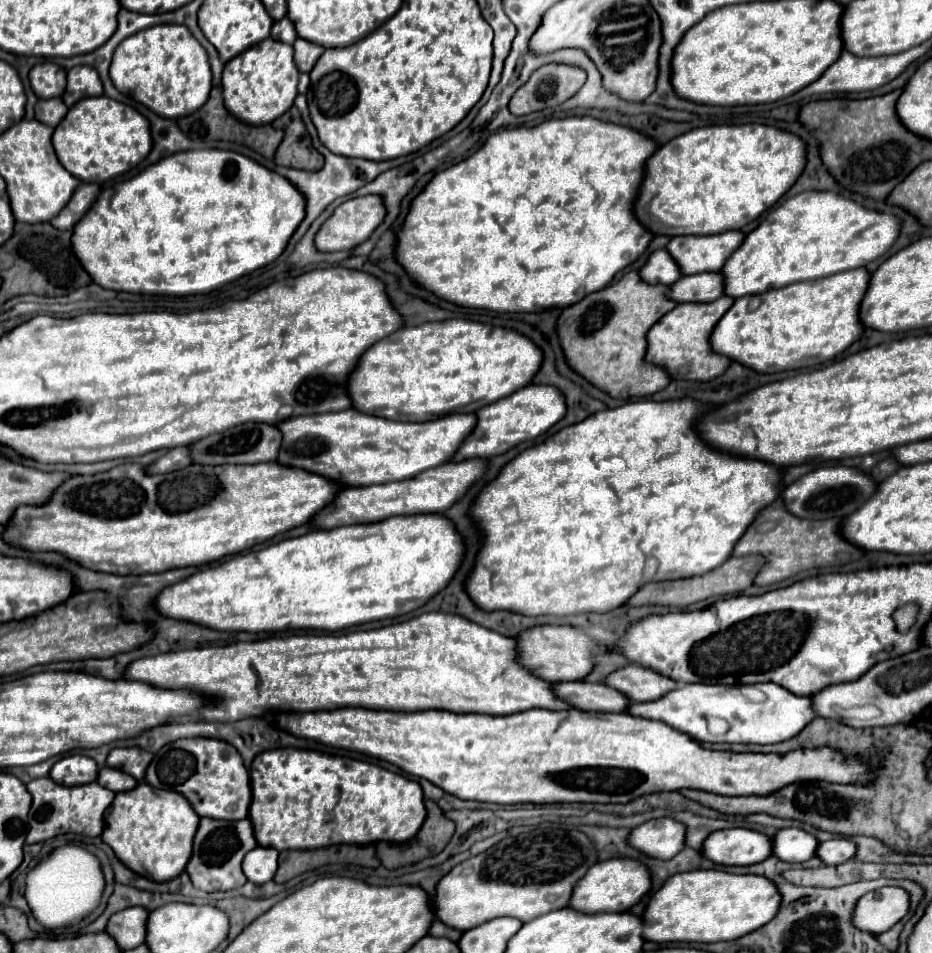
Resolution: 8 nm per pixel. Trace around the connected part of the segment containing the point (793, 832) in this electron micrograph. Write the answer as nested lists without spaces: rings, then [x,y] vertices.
[[[782,828],[774,836],[772,854],[784,862],[806,862],[816,856],[820,840],[802,828]]]

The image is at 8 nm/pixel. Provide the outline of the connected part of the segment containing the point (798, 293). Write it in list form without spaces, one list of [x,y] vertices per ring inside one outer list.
[[[854,268],[820,280],[796,282],[780,290],[736,298],[732,310],[724,314],[720,326],[712,332],[712,348],[764,374],[824,364],[862,338],[864,326],[860,326],[856,310],[860,310],[868,278],[870,272],[866,268]]]

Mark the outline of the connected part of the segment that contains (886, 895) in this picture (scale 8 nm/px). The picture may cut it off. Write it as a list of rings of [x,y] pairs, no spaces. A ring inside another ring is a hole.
[[[884,886],[860,898],[854,924],[870,934],[882,934],[902,920],[910,910],[910,894],[898,886]]]

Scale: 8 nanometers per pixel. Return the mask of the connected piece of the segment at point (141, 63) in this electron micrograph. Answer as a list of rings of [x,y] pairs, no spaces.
[[[160,24],[140,34],[132,34],[116,48],[110,78],[114,86],[148,106],[162,118],[182,118],[204,106],[212,88],[212,72],[206,50],[192,38],[190,30],[180,24]]]

